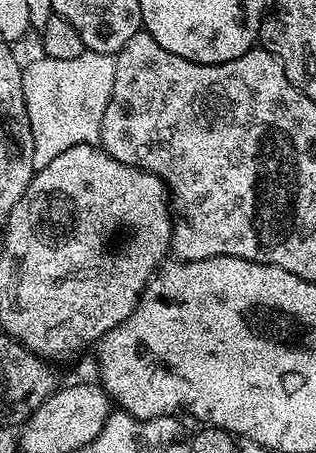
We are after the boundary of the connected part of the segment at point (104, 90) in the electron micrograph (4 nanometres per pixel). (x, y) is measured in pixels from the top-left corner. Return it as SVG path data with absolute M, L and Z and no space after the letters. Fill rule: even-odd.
M96 51L81 52L79 57L66 59L48 59L43 56L30 64L25 63L22 69L22 108L26 110L32 148L30 150L30 164L35 171L43 169L52 162L56 155L72 146L82 144L95 145L101 139L104 110L111 98L112 82L115 81L114 56L100 54Z

